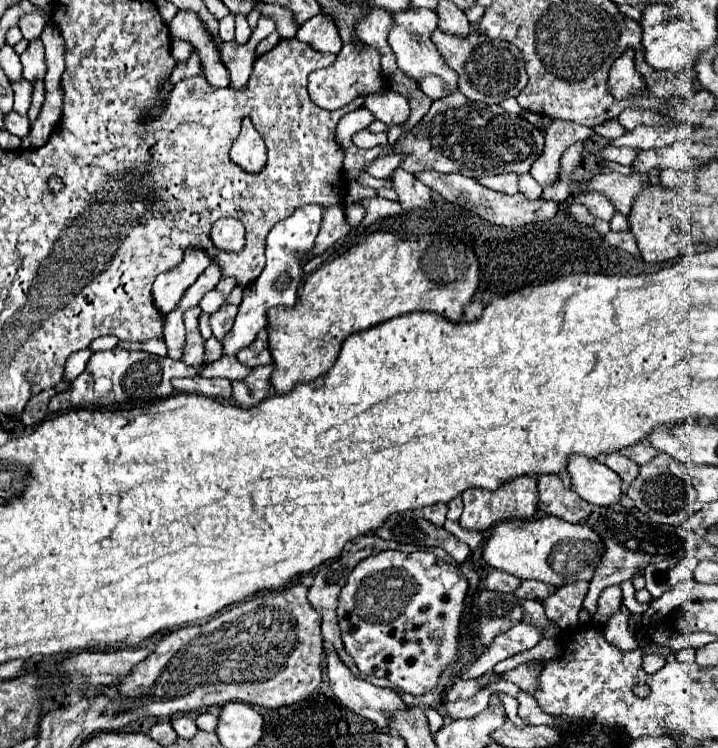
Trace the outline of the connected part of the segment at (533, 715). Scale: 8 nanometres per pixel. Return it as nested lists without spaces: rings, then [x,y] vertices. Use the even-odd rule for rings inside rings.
[[[520,691],[516,695],[516,701],[518,701],[518,715],[524,719],[526,725],[552,725],[552,721],[556,721],[556,717],[550,717],[542,713],[542,709],[538,709],[538,703],[534,703],[530,693]]]

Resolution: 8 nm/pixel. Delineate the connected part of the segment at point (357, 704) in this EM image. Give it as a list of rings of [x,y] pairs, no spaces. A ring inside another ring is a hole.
[[[330,651],[326,655],[326,677],[330,681],[332,691],[336,693],[336,697],[342,701],[342,705],[346,705],[350,711],[354,711],[356,715],[370,719],[372,723],[376,723],[378,727],[386,727],[386,713],[394,713],[394,709],[404,709],[404,701],[398,697],[396,691],[392,689],[384,689],[384,687],[376,687],[372,683],[368,683],[362,677],[356,677],[338,657],[336,651]]]

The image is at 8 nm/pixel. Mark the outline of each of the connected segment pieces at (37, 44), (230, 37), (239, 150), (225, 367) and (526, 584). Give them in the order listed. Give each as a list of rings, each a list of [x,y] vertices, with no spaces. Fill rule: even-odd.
[[[40,37],[32,39],[28,43],[28,49],[20,55],[22,61],[22,77],[28,81],[42,79],[46,73],[46,63],[44,63],[44,47]]]
[[[232,13],[228,17],[224,17],[224,19],[220,19],[218,27],[220,27],[218,33],[220,33],[220,37],[224,41],[234,41],[234,15]]]
[[[242,121],[242,131],[230,149],[230,159],[244,171],[258,173],[266,165],[266,145],[252,121]]]
[[[234,355],[222,357],[214,363],[208,363],[200,371],[202,377],[224,377],[224,379],[230,379],[230,381],[242,379],[242,377],[246,377],[246,373],[250,373],[250,369],[246,365],[242,367],[242,363]]]
[[[522,581],[520,587],[514,591],[514,595],[518,595],[520,599],[544,601],[544,597],[548,597],[552,591],[556,591],[554,585],[548,585],[542,581]]]

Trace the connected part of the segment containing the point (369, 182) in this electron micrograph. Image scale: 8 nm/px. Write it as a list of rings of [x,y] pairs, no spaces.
[[[363,173],[362,175],[360,175],[360,177],[357,179],[357,183],[376,190],[381,187],[392,188],[392,184],[389,179],[377,179],[367,173]]]

